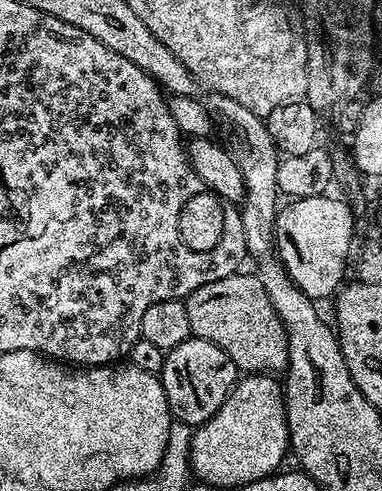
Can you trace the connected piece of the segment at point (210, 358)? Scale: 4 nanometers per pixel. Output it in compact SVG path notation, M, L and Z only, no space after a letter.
M190 336L182 344L178 344L178 348L165 353L158 377L166 392L173 419L197 428L222 408L223 402L238 381L238 371L234 360L230 360L230 356L226 356L226 352L218 348L218 344L210 344L210 340Z

